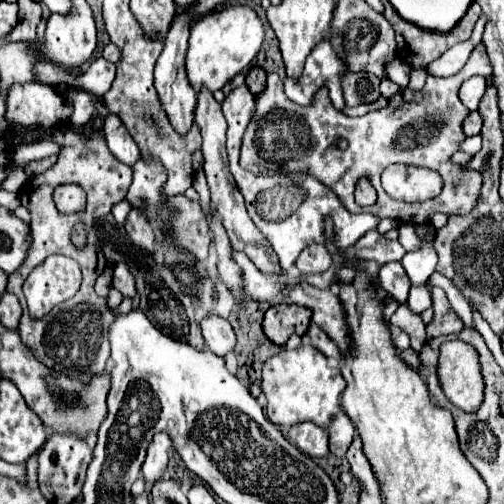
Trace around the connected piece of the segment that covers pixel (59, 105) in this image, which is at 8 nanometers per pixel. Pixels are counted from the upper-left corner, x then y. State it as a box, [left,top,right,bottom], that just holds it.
[5,83,71,129]

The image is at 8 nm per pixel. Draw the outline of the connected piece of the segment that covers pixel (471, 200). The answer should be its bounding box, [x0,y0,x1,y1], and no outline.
[239,43,491,225]

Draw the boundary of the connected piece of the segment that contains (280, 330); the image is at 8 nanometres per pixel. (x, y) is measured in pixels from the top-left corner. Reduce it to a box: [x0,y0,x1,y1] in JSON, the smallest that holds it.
[263,303,311,345]

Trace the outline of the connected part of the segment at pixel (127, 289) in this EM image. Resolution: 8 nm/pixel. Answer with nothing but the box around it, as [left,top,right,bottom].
[113,261,135,297]

